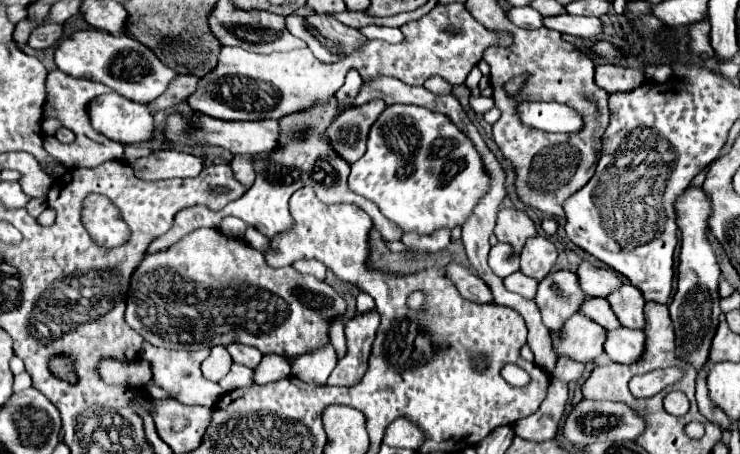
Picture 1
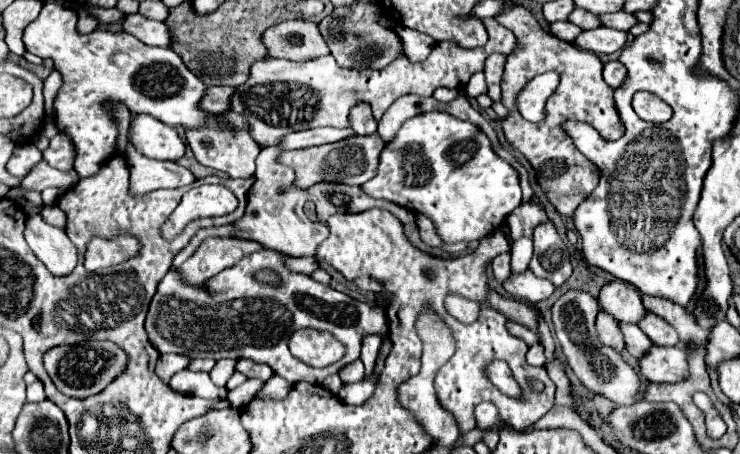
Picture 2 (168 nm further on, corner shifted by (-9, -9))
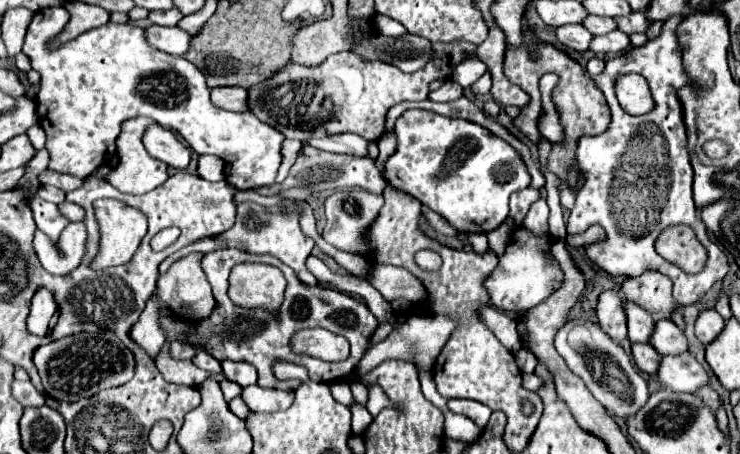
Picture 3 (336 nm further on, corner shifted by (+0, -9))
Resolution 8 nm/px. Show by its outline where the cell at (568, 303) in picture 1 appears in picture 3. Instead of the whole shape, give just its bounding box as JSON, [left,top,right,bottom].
[556,320,648,418]

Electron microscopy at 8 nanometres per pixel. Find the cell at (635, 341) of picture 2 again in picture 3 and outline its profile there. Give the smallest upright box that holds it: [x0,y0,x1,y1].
[632,344,662,376]

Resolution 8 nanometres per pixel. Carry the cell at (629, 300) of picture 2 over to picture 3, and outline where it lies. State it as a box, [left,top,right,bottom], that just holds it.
[626,302,656,344]

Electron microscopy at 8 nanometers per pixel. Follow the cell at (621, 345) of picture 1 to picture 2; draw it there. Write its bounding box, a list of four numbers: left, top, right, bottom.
[639,346,687,382]

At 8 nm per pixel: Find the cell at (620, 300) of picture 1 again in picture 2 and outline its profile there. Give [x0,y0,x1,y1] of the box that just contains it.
[637,312,679,346]

